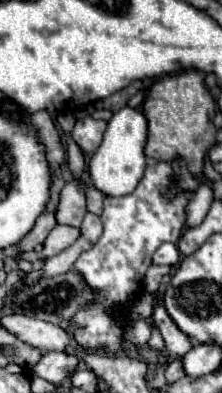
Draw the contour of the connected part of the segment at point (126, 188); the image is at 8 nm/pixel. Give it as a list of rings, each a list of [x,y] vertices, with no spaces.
[[[124,106],[122,110],[114,112],[108,128],[104,132],[104,140],[94,152],[88,172],[90,180],[96,190],[100,190],[104,196],[118,198],[122,194],[130,194],[134,186],[142,180],[142,174],[146,170],[146,156],[144,156],[144,144],[146,144],[146,118],[142,112]]]

